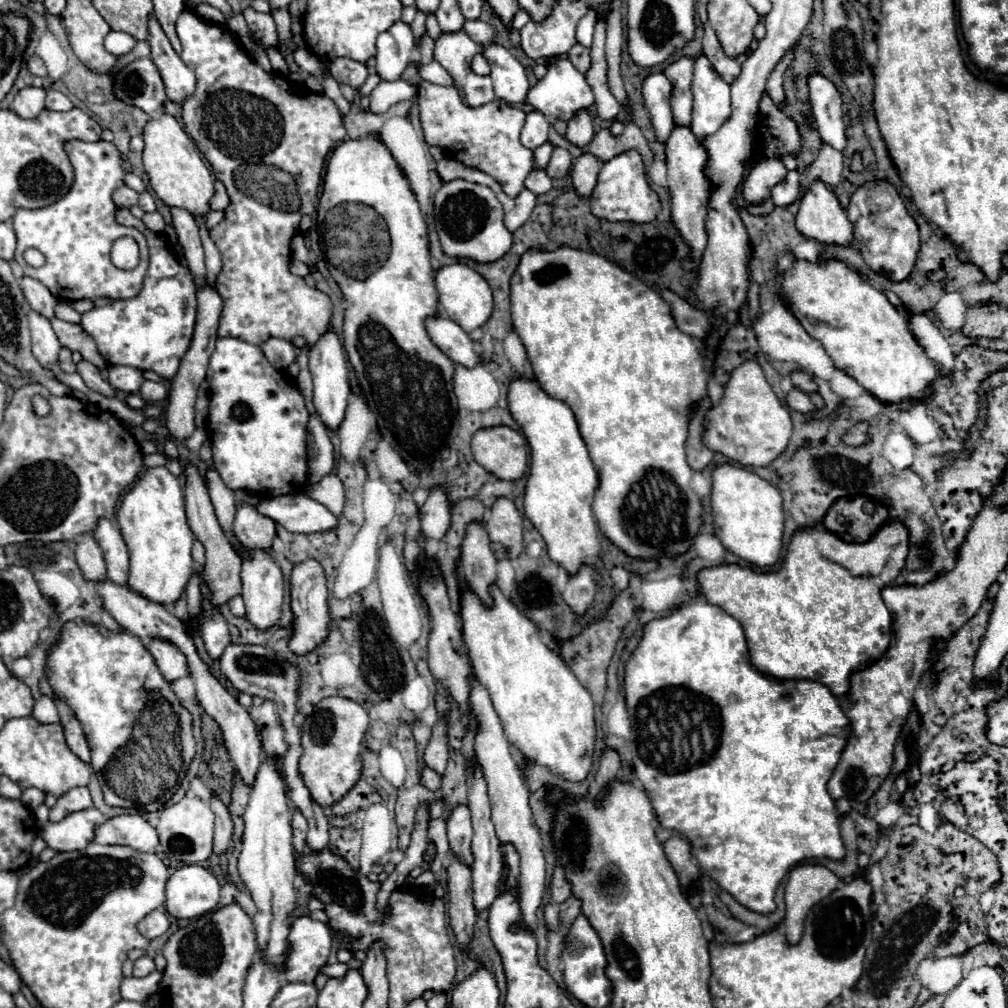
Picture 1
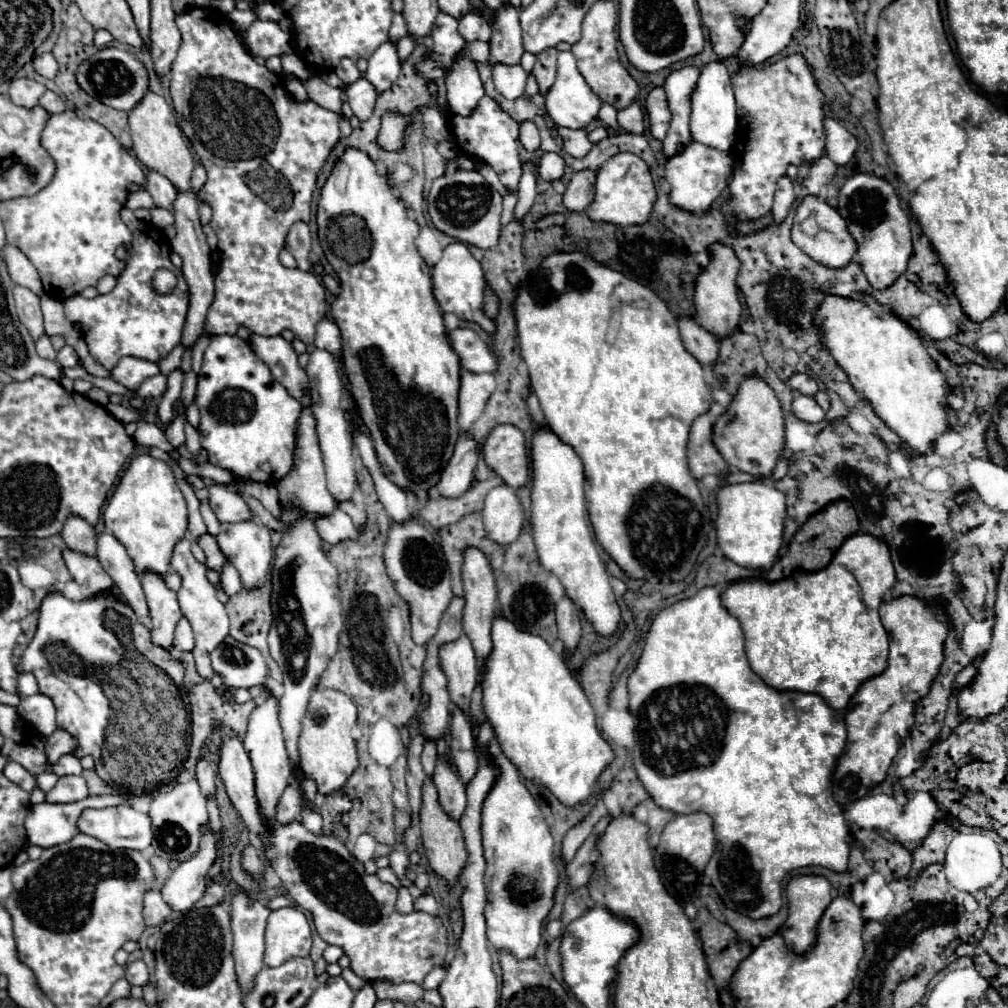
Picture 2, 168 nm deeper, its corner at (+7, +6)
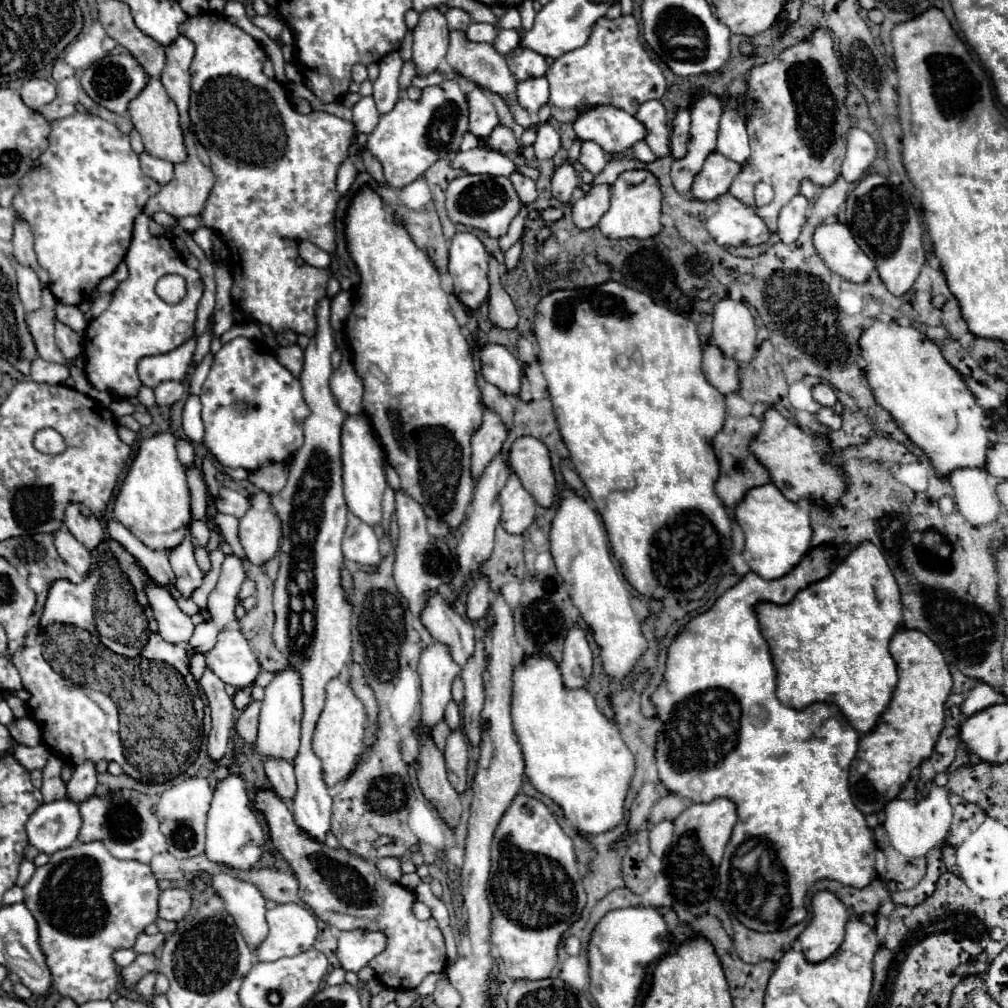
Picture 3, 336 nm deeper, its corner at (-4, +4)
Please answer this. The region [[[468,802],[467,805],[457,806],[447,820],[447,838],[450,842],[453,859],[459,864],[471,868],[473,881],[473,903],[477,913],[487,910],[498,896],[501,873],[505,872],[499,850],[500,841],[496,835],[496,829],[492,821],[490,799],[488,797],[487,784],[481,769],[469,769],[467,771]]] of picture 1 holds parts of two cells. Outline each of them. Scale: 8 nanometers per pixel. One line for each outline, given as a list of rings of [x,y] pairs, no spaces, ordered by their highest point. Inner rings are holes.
[[[469,769],[467,771],[468,802],[467,807],[471,813],[473,827],[472,853],[474,855],[471,868],[473,881],[473,903],[477,913],[487,910],[498,896],[501,873],[505,872],[499,850],[500,841],[496,835],[496,829],[492,821],[490,799],[488,797],[487,784],[481,769]]]
[[[467,805],[457,806],[454,809],[447,820],[446,831],[453,859],[459,861],[459,864],[472,868],[474,860],[472,853],[473,827]]]

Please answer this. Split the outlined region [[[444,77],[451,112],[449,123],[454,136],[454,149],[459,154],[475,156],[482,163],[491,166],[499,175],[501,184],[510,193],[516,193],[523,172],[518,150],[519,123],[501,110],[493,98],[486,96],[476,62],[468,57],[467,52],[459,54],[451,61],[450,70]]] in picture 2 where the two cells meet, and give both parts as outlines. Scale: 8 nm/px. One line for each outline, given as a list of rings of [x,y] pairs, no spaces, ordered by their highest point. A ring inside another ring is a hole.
[[[467,52],[459,54],[451,61],[450,70],[444,77],[451,114],[470,116],[481,98],[486,95],[476,62],[468,57]]]
[[[483,96],[476,110],[470,116],[450,115],[449,123],[454,136],[454,149],[457,153],[475,156],[482,163],[488,164],[499,175],[501,184],[510,193],[516,193],[523,172],[519,160],[519,130],[520,125],[507,112],[501,110],[499,104],[489,96]]]

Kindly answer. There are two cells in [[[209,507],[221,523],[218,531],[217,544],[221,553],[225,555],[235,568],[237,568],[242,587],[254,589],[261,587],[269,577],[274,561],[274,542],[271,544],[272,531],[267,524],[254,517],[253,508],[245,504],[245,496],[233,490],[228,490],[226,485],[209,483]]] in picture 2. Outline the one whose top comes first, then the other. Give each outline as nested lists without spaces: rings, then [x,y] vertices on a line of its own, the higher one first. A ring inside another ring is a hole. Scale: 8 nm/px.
[[[209,483],[209,507],[215,513],[219,523],[242,522],[254,517],[253,508],[245,504],[245,496],[233,490],[228,490],[226,485]]]
[[[252,517],[242,522],[221,523],[218,531],[217,544],[221,553],[225,555],[235,568],[237,568],[242,587],[254,589],[261,587],[269,577],[274,561],[274,542],[271,544],[272,531],[268,529],[267,524]]]

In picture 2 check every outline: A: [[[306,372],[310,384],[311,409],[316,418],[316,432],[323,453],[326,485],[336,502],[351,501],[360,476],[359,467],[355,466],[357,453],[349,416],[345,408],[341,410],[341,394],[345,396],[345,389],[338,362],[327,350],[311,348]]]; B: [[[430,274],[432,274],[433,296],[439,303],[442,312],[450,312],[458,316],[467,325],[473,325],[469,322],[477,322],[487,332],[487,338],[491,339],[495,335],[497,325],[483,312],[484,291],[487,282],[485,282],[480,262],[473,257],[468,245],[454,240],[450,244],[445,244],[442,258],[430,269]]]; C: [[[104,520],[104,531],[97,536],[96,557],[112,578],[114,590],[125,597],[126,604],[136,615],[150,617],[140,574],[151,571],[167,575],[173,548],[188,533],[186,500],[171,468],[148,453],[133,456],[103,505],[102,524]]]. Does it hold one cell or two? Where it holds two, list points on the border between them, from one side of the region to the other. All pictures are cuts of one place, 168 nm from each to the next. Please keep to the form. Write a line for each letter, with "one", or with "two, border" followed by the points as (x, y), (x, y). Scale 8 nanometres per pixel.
A: one
B: one
C: two, border (103, 531), (109, 532), (124, 547), (133, 562), (134, 569), (139, 575)

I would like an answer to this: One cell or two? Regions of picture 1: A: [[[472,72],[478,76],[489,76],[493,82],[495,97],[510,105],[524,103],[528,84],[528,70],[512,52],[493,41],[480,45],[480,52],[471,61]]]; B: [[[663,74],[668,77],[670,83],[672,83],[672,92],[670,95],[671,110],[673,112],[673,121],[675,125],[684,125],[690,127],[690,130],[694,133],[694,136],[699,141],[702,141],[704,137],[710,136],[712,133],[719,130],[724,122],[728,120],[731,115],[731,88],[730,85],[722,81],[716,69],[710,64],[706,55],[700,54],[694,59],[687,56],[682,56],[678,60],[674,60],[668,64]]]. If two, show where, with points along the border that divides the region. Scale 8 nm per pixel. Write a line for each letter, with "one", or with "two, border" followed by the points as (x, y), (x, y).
A: two, border (479, 54), (490, 67), (489, 75)
B: two, border (693, 59), (690, 83), (692, 96), (690, 126)

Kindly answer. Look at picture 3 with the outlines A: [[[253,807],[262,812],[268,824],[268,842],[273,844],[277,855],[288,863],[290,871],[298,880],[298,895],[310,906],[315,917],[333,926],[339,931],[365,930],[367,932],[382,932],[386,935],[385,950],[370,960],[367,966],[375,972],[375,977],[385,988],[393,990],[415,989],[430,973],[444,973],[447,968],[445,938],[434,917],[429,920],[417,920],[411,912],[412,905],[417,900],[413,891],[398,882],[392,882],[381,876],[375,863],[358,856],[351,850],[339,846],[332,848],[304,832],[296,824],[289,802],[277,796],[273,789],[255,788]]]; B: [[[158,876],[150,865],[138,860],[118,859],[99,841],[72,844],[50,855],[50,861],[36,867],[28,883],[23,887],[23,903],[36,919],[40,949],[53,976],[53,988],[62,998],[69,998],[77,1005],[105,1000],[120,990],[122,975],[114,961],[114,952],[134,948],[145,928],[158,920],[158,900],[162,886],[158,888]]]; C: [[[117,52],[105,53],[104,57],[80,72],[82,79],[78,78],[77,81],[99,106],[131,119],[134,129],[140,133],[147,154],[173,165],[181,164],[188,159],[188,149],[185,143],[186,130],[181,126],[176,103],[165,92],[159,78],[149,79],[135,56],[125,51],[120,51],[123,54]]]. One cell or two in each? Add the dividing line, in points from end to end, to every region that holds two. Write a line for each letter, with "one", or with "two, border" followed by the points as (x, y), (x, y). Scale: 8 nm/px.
A: one
B: one
C: two, border (149, 79), (143, 89), (127, 106), (126, 112), (128, 115)

